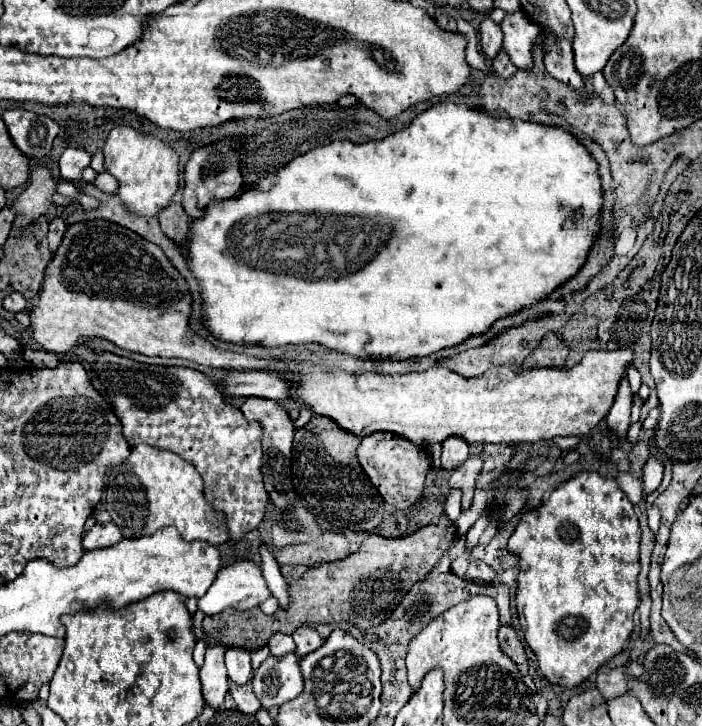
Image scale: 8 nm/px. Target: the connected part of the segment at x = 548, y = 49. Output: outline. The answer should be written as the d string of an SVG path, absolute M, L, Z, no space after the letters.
M545 40L547 44L545 48L545 68L547 72L561 80L563 84L571 86L571 88L579 88L583 90L583 78L575 72L575 64L573 64L573 50L571 50L571 40Z

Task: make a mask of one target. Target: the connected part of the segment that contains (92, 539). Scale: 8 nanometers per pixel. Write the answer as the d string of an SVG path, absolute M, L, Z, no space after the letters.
M103 522L103 524L95 524L93 528L89 528L83 534L83 550L95 550L95 548L105 548L105 546L113 546L121 540L121 532L113 522Z

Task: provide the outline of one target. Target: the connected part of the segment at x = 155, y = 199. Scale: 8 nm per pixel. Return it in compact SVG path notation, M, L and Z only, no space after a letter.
M117 126L111 130L103 152L107 172L119 180L117 196L125 202L129 212L157 216L163 208L169 206L173 194L179 190L181 180L179 156L169 144L161 142L159 138L145 136L131 126Z

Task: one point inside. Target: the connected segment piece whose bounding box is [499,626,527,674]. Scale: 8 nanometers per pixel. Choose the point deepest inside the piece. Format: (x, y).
(510, 643)

